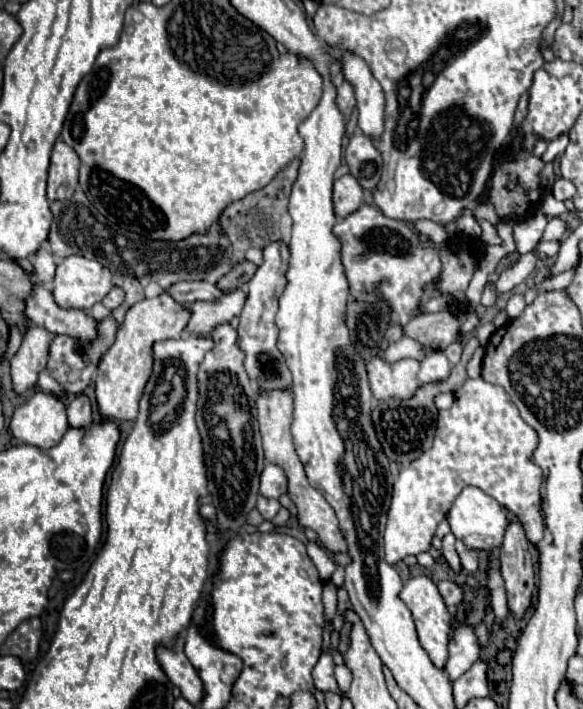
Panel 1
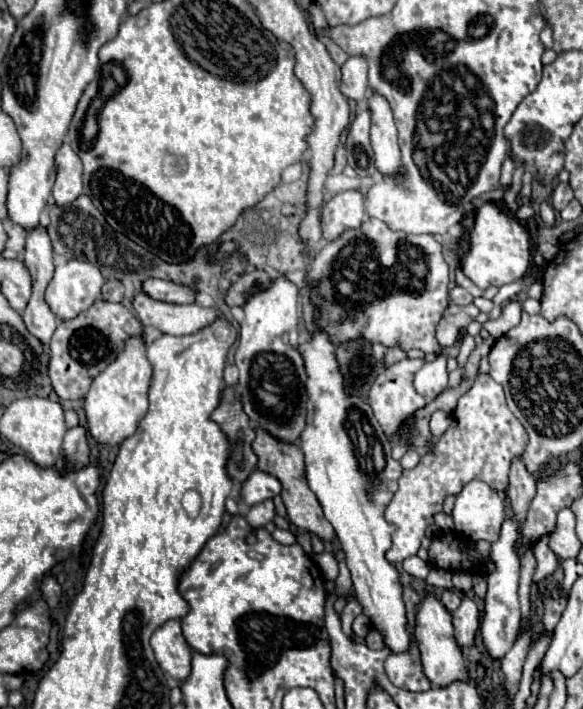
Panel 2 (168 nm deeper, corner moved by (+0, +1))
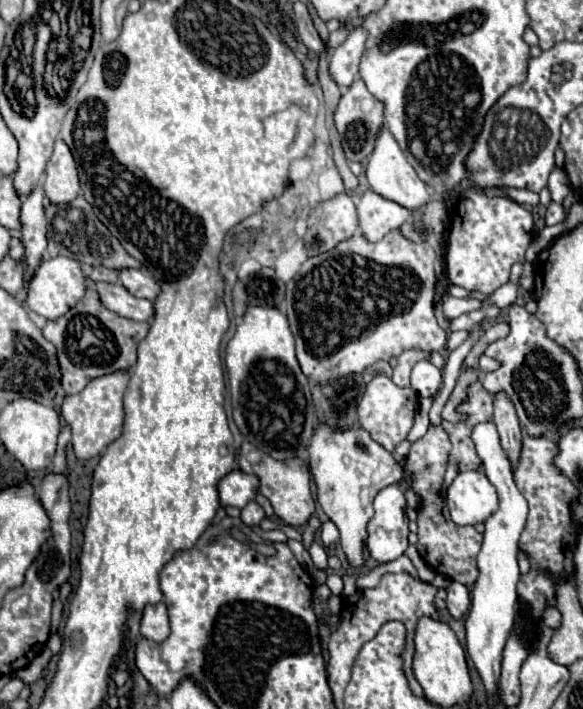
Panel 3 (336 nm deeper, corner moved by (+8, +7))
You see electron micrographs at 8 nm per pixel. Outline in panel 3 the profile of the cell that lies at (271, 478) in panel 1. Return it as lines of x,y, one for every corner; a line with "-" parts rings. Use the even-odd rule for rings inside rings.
234,470
234,472
226,474
218,484
220,502
224,506
244,508
248,502
252,502
256,498
258,488
260,488
260,480
254,474

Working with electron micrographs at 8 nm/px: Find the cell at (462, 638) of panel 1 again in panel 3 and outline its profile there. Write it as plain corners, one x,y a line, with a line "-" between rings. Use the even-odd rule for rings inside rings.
450,582
446,592
448,592
446,604
448,604
450,616
454,620
460,620
468,612
468,608
470,608
470,594
468,594
466,586
460,584
460,582

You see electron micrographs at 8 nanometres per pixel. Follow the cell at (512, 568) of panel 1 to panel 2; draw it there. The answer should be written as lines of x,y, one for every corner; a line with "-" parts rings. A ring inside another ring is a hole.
522,456
512,458
510,464
510,486
508,486
508,496
512,500
512,508
516,512
516,520
524,524
526,510
536,494
536,476
526,470

